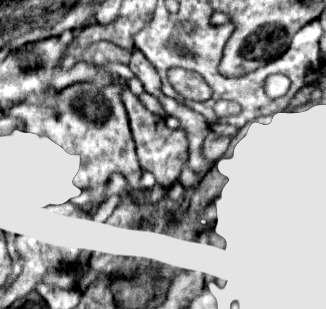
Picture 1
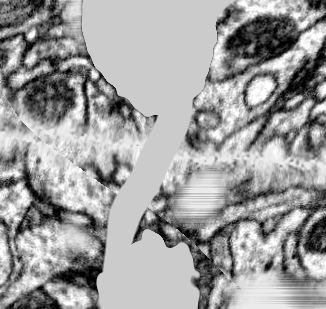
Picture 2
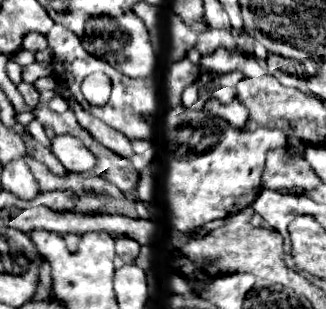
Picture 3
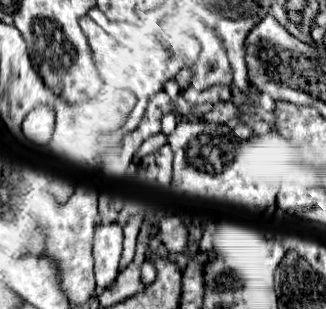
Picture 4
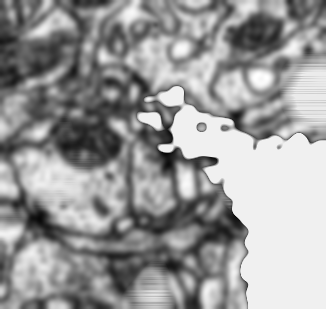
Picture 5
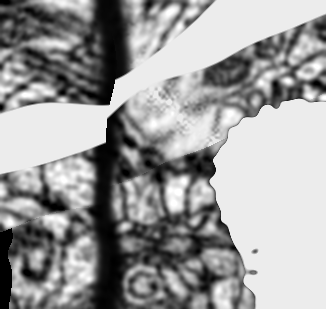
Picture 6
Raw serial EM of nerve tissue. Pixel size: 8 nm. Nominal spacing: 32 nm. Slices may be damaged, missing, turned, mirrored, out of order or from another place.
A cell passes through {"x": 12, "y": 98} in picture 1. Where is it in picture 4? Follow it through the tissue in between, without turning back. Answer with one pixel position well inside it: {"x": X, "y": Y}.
{"x": 324, "y": 146}

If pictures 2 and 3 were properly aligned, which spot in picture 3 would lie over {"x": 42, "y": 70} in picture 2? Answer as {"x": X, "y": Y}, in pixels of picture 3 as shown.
{"x": 211, "y": 108}

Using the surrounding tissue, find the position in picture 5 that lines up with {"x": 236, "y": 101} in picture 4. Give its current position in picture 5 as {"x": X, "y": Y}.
{"x": 92, "y": 81}

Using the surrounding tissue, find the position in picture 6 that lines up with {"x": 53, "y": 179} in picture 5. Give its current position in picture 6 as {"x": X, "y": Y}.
{"x": 77, "y": 180}

